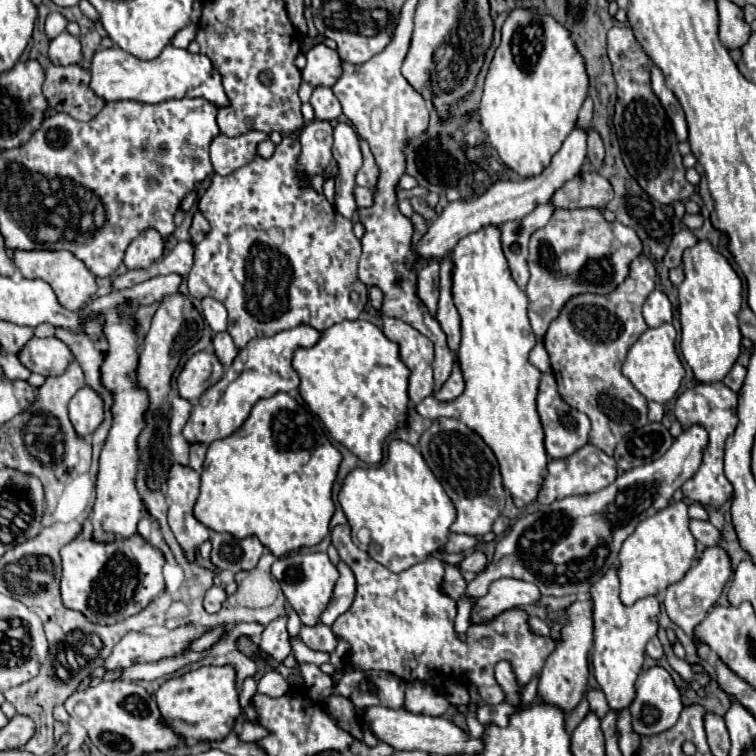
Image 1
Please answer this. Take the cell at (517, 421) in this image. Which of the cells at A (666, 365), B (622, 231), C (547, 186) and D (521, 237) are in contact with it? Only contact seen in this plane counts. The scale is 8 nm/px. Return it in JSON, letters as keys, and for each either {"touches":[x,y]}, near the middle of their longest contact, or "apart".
{"A":"apart","B":{"touches":[528,317]},"C":{"touches":[472,233]},"D":{"touches":[507,262]}}

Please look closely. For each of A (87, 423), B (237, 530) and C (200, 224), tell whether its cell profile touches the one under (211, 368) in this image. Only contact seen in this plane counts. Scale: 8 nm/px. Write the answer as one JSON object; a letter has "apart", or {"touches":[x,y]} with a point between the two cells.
{"A":"apart","B":"apart","C":"apart"}

